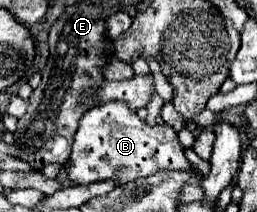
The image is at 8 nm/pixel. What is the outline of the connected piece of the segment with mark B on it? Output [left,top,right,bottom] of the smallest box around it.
[63,101,193,185]

